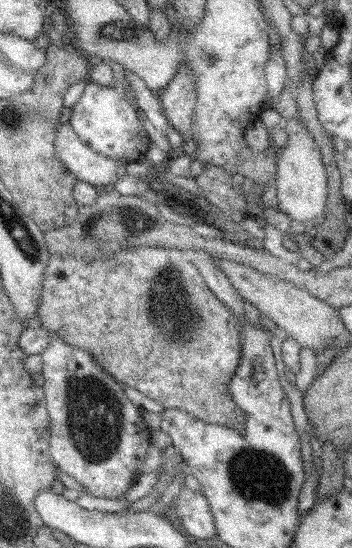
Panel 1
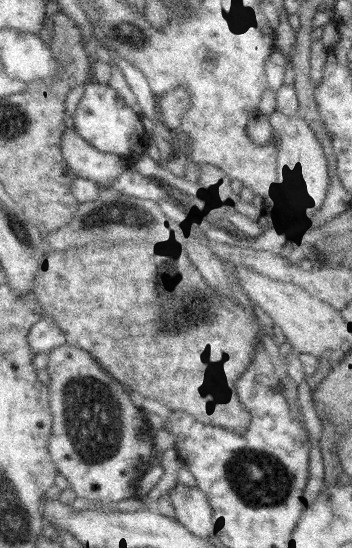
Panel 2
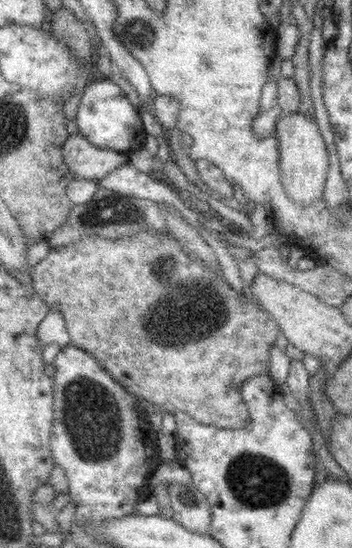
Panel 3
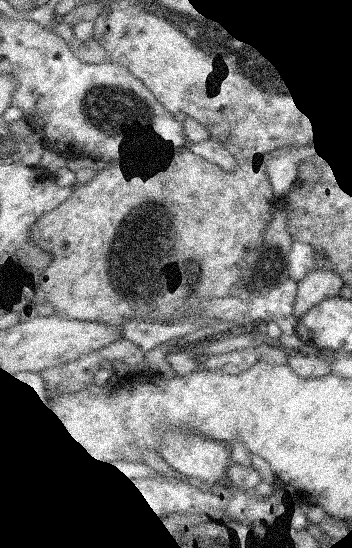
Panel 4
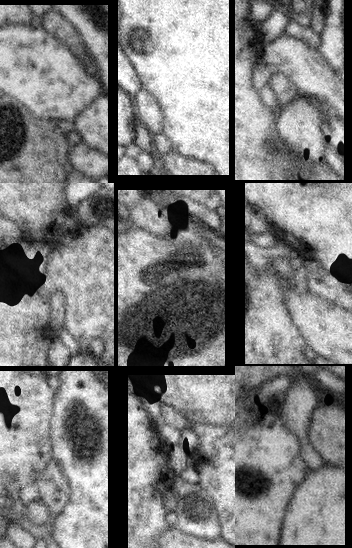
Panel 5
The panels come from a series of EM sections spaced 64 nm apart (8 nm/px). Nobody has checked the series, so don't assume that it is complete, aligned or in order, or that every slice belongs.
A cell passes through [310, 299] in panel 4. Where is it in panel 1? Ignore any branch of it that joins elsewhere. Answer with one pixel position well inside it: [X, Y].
[98, 171]

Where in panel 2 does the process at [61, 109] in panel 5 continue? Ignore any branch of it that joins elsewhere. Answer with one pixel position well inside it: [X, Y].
[25, 58]

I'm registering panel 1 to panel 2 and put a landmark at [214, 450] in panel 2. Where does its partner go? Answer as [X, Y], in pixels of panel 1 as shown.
[214, 450]

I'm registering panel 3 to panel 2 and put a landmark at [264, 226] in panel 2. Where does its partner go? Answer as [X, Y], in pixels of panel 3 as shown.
[265, 225]

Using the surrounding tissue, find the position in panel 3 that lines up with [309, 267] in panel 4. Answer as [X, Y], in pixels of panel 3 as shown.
[81, 178]

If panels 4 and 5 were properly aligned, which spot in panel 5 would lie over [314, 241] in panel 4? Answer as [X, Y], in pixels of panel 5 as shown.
[59, 186]

